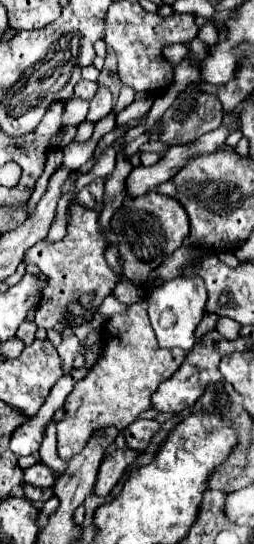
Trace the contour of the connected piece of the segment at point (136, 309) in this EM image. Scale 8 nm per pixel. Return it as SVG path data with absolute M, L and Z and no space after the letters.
M147 300L131 304L125 314L111 316L105 334L105 348L101 360L81 378L65 400L67 416L57 422L57 454L69 462L87 446L89 438L107 426L125 430L145 410L151 410L151 394L161 382L183 364L185 352L179 348L161 348L147 318Z

